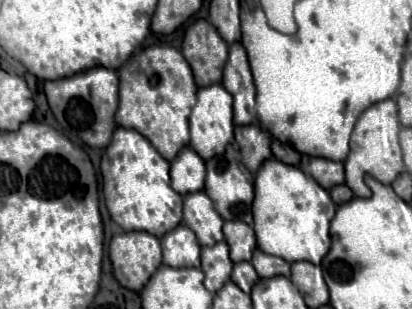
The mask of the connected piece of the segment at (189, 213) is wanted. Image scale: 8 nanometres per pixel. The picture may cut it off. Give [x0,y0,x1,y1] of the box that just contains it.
[184,192,224,246]

